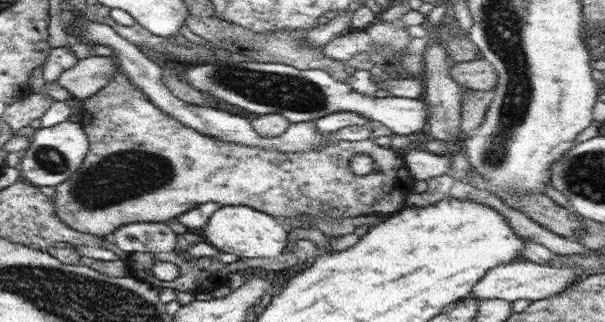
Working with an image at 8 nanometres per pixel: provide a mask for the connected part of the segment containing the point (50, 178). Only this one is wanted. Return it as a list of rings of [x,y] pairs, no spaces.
[[[67,120],[52,127],[41,127],[33,135],[21,158],[18,167],[20,176],[37,187],[57,186],[81,167],[89,147],[88,136],[80,122]]]

